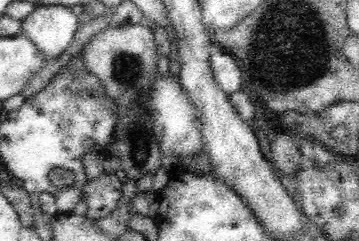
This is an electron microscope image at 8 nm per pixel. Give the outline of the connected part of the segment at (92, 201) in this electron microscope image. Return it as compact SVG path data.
M103 173L86 181L82 192L87 202L87 215L94 220L104 219L118 206L123 183L115 174Z

